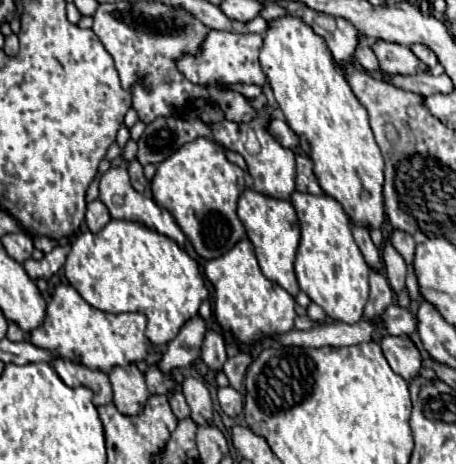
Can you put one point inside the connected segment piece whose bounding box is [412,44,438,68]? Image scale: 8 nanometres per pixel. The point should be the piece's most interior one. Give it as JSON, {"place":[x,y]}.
{"place":[422,53]}

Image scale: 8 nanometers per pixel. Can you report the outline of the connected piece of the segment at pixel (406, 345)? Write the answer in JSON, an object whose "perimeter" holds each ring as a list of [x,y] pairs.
{"perimeter":[[[386,336],[380,342],[382,352],[396,374],[406,382],[414,380],[422,370],[422,354],[408,336]]]}

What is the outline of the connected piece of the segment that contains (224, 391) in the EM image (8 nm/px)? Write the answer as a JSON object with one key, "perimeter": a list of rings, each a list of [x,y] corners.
{"perimeter":[[[232,386],[218,388],[218,400],[222,412],[226,412],[228,416],[238,416],[242,412],[242,396]]]}

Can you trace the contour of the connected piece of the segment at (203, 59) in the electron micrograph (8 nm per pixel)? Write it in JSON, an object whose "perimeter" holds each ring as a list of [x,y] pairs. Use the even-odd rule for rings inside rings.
{"perimeter":[[[208,30],[208,36],[202,42],[200,50],[196,54],[182,54],[176,66],[192,84],[198,84],[198,86],[236,84],[236,82],[262,86],[266,82],[266,76],[258,62],[260,46],[262,46],[260,34],[232,34],[232,32]]]}

